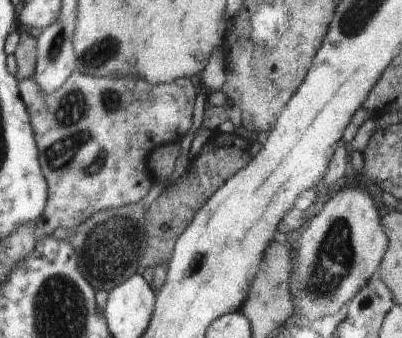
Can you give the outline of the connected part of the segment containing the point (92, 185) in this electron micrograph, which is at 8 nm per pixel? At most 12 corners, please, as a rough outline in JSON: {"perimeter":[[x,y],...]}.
{"perimeter":[[190,78],[19,82],[48,184],[37,235],[140,202],[192,127]]}

